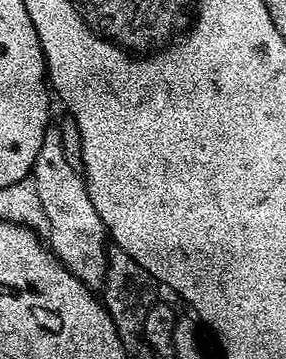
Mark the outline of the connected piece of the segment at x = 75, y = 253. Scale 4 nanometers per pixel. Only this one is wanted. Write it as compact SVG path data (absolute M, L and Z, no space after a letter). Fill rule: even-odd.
M57 126L47 127L44 141L40 141L40 153L36 153L32 182L46 214L50 250L87 287L101 288L106 278L106 251L102 247L106 242L105 227L88 197L83 172L77 167L70 167L64 157L64 145L60 141Z

